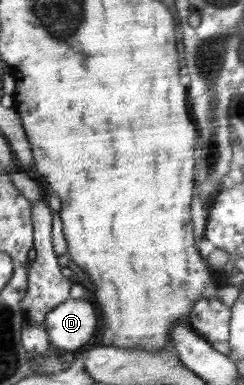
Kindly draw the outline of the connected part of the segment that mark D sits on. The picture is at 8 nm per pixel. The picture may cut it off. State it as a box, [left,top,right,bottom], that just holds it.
[45,299,97,351]

